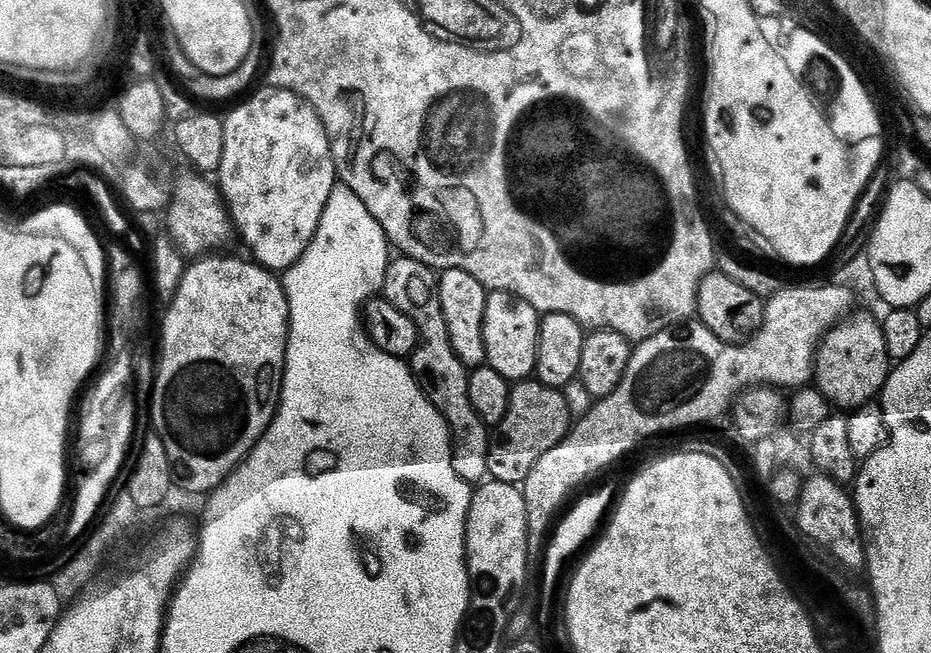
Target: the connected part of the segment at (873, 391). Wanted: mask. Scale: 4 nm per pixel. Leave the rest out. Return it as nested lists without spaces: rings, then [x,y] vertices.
[[[849,315],[835,324],[824,335],[816,350],[815,387],[820,389],[829,405],[836,407],[837,404],[840,410],[851,410],[873,403],[883,393],[890,371],[883,323],[872,316],[856,315]]]

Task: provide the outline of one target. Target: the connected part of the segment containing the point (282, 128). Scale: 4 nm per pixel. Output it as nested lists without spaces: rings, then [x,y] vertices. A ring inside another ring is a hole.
[[[264,86],[261,92],[255,92],[253,91],[247,97],[249,100],[245,104],[238,105],[229,116],[225,115],[223,117],[226,147],[222,150],[222,166],[218,173],[218,187],[228,209],[228,215],[232,218],[235,231],[239,235],[240,232],[244,235],[244,240],[248,243],[249,250],[252,251],[250,253],[251,259],[259,264],[261,268],[267,268],[273,274],[283,274],[300,261],[302,254],[310,246],[310,242],[322,222],[322,214],[326,210],[326,202],[330,202],[330,194],[338,187],[336,163],[332,160],[332,147],[328,141],[326,130],[320,121],[319,114],[301,96],[296,95],[294,92],[287,92],[281,88],[271,86]]]

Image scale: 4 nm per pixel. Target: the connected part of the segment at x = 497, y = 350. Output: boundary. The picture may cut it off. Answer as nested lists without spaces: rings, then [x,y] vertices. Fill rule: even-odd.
[[[509,292],[491,293],[486,302],[484,319],[487,367],[498,370],[498,374],[502,374],[502,378],[506,378],[509,382],[529,379],[536,371],[540,318],[541,313],[522,298]]]

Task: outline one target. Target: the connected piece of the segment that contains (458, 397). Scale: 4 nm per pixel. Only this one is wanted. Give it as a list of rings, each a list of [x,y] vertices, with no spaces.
[[[401,255],[396,259],[389,263],[384,276],[383,295],[418,328],[420,345],[410,357],[412,373],[426,398],[430,398],[432,405],[444,415],[448,429],[452,431],[452,461],[458,478],[479,486],[489,479],[492,438],[489,425],[484,424],[482,418],[478,418],[478,410],[470,406],[469,369],[465,368],[458,354],[454,354],[454,346],[450,346],[450,330],[446,330],[446,318],[442,318],[437,273],[408,256]]]

